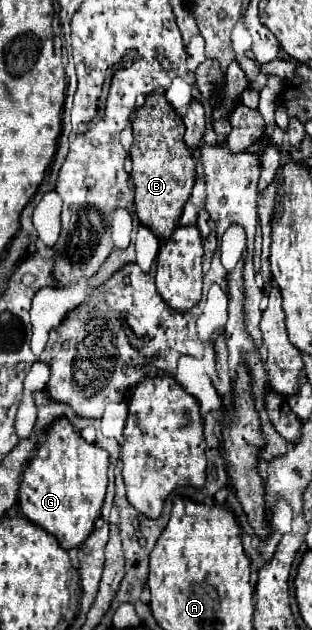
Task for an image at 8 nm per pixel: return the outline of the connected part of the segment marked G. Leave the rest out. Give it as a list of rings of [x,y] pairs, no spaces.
[[[63,416],[55,420],[45,434],[45,442],[37,446],[35,456],[23,472],[19,486],[19,506],[25,518],[53,534],[61,548],[69,550],[87,540],[95,520],[101,516],[101,504],[107,490],[109,454],[79,436],[79,432]]]

